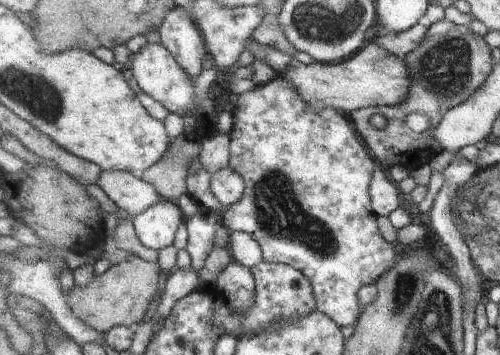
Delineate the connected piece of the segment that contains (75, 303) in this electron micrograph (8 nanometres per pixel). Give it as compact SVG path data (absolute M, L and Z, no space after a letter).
M135 255L125 263L111 265L105 274L96 275L87 286L80 287L75 284L68 292L66 301L75 316L89 328L106 335L112 328L131 327L142 322L149 304L161 294L161 288L160 264L146 262Z

